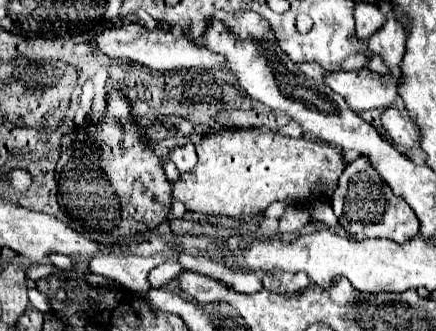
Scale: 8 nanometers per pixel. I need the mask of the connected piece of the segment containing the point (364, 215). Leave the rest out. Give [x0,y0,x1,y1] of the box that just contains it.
[332,157,420,243]

